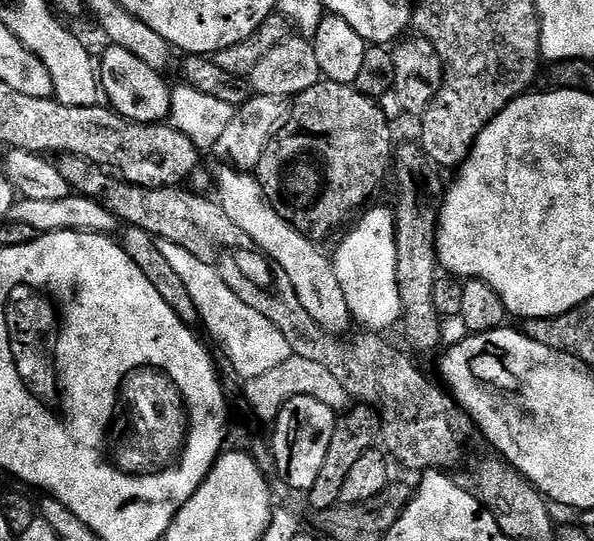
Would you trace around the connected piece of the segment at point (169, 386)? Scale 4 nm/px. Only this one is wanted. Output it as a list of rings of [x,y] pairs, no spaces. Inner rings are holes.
[[[136,364],[136,368],[128,368],[124,376],[120,376],[120,384],[116,384],[116,392],[112,396],[120,396],[120,422],[116,424],[116,440],[120,440],[120,464],[124,468],[138,468],[152,466],[152,470],[169,467],[179,457],[185,440],[188,439],[188,409],[184,403],[184,396],[177,392],[176,383],[168,368],[164,364]]]

